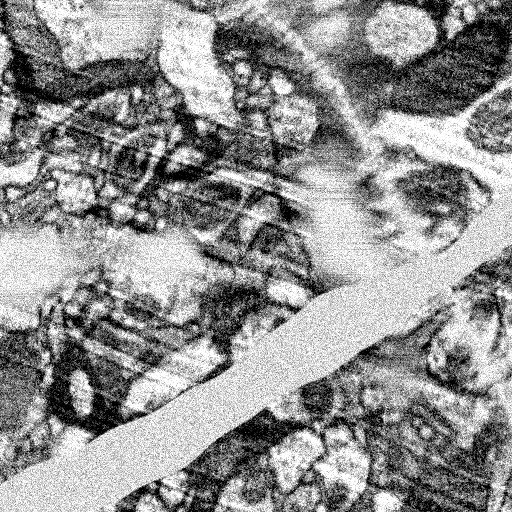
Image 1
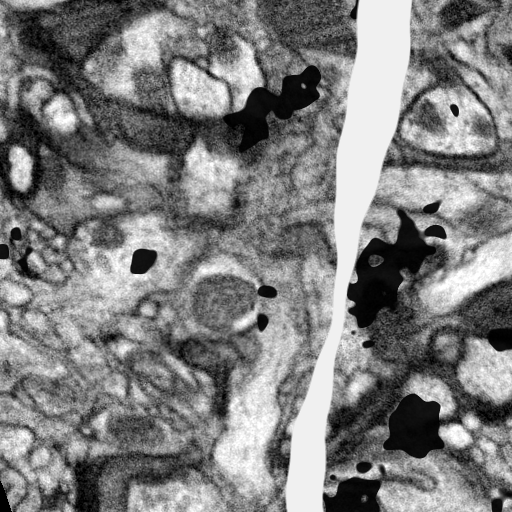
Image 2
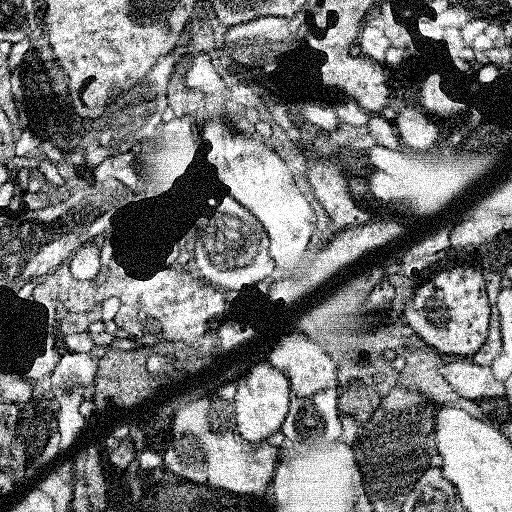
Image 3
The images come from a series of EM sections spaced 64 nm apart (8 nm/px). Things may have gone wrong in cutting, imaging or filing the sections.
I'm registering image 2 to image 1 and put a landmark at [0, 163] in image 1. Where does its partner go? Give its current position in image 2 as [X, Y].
[32, 422]

